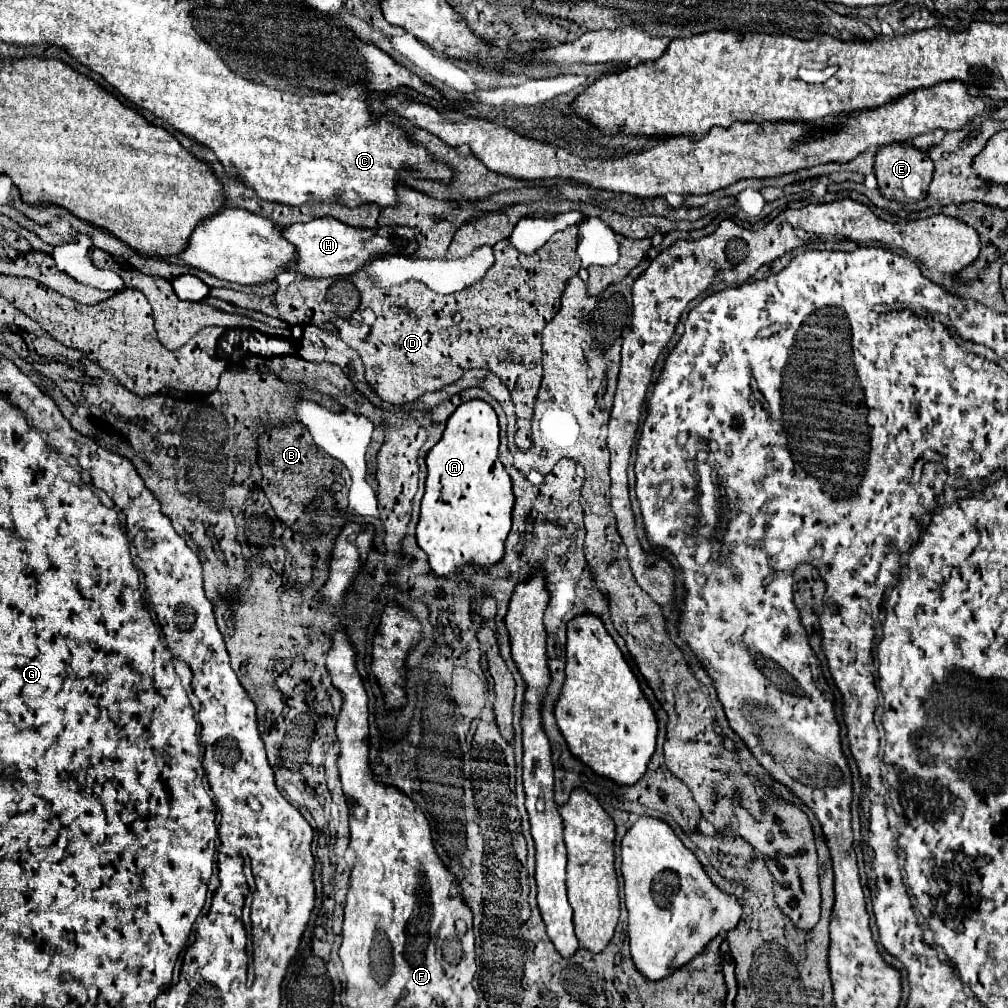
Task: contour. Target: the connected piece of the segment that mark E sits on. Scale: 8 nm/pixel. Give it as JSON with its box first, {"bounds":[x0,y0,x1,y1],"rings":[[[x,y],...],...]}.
{"bounds":[874,143,934,203],"rings":[[[890,143],[878,149],[874,173],[878,179],[878,189],[886,199],[910,203],[910,201],[920,201],[926,197],[928,185],[932,181],[934,165],[932,165],[932,159],[928,159],[926,151],[916,149],[910,143]]]}

